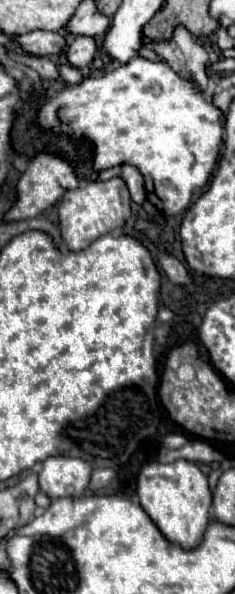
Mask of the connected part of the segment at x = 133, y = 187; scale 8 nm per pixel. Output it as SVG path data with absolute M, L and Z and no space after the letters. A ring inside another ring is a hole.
M124 165L120 177L124 179L124 183L126 183L128 191L130 191L132 201L138 203L138 205L142 205L144 199L146 199L146 191L144 191L144 179L142 179L142 175L138 173L138 169L132 167L132 165Z

